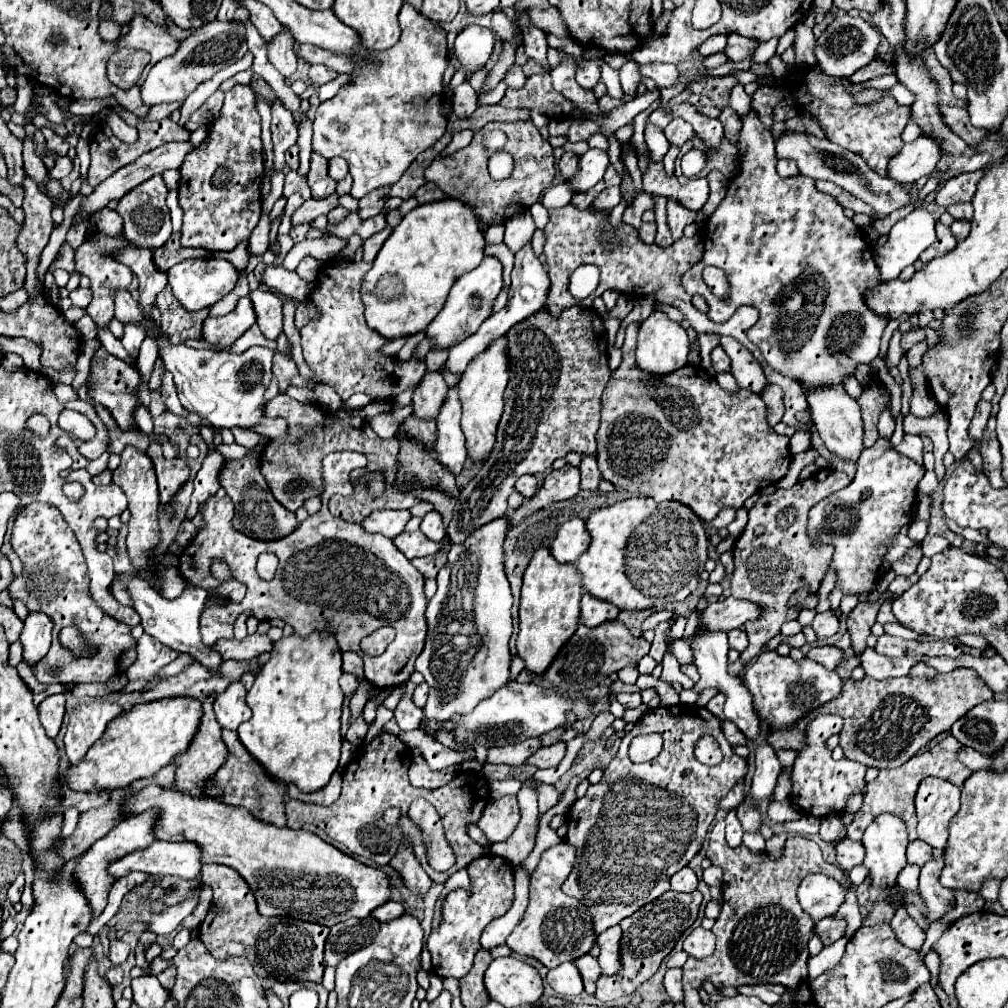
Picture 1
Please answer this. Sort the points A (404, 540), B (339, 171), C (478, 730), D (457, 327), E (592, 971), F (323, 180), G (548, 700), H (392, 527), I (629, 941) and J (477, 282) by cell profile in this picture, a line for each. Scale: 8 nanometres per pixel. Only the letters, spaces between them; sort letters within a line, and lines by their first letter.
A
B
C G
D J
E
F
H
I

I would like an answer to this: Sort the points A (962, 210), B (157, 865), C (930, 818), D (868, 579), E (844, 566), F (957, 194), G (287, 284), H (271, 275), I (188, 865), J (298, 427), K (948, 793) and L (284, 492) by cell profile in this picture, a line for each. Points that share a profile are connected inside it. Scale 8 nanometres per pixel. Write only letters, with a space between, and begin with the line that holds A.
A
B I
C K
D E
F
G H
J L

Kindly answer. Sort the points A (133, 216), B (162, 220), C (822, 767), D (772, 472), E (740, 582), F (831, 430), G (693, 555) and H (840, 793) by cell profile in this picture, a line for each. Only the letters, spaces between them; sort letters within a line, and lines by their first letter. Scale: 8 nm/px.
A B
C H
D
E
F
G

